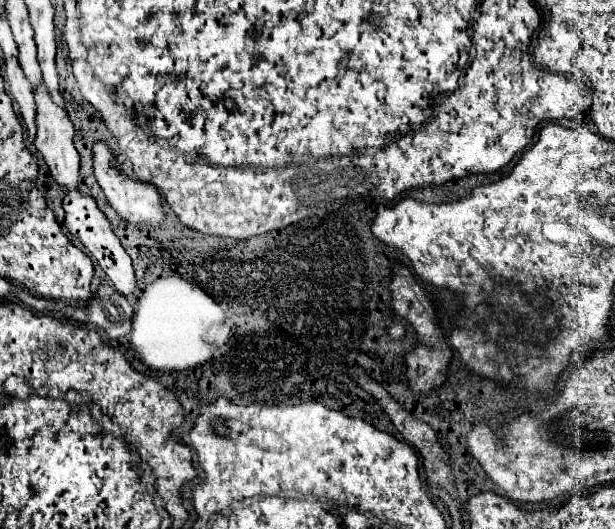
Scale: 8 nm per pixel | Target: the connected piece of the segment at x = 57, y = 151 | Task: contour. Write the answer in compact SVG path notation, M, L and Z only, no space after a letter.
M39 86L39 90L35 92L35 102L37 102L37 140L35 140L35 148L41 152L45 164L49 166L51 176L65 190L79 190L79 154L73 146L73 124L69 122L67 112L51 102L45 86Z

